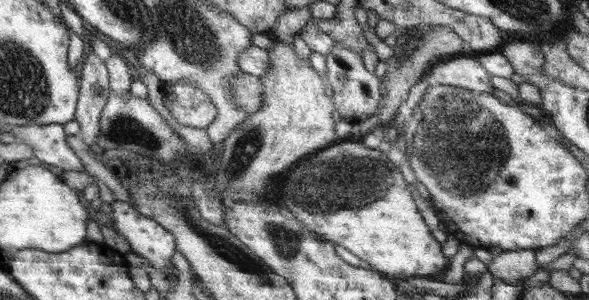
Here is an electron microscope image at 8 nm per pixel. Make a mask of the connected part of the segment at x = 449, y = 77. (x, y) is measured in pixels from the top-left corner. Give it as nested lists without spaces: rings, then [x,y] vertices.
[[[475,56],[439,61],[429,70],[429,75],[437,79],[439,85],[461,86],[481,94],[493,94],[490,74]]]

